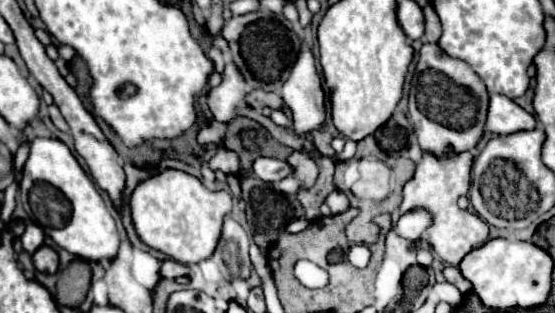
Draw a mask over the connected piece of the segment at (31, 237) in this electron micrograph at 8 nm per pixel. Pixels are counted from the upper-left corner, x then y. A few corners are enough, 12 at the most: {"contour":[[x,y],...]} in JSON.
{"contour":[[28,223],[20,241],[32,255],[42,247],[44,231]]}

